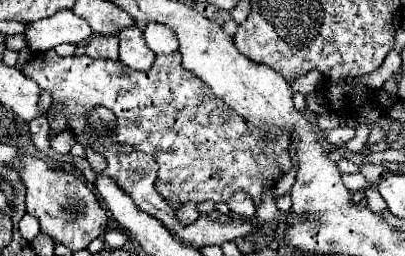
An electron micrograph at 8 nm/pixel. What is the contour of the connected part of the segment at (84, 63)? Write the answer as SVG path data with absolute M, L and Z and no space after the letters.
M53 49L31 53L31 59L25 63L23 73L37 81L37 85L51 93L55 105L61 105L61 113L67 117L69 129L77 133L87 131L85 113L93 107L109 107L117 117L115 137L117 143L131 143L137 151L151 155L159 165L159 181L157 191L169 203L203 203L203 201L227 201L235 191L247 191L255 205L261 203L261 193L265 187L275 187L277 181L289 173L289 133L285 131L278 139L278 133L266 131L264 135L253 135L245 119L241 119L231 107L225 107L221 99L201 83L193 73L185 71L181 65L181 53L175 51L171 55L157 55L153 67L149 71L133 71L119 61L109 59L91 59L87 55L81 57L59 57Z

